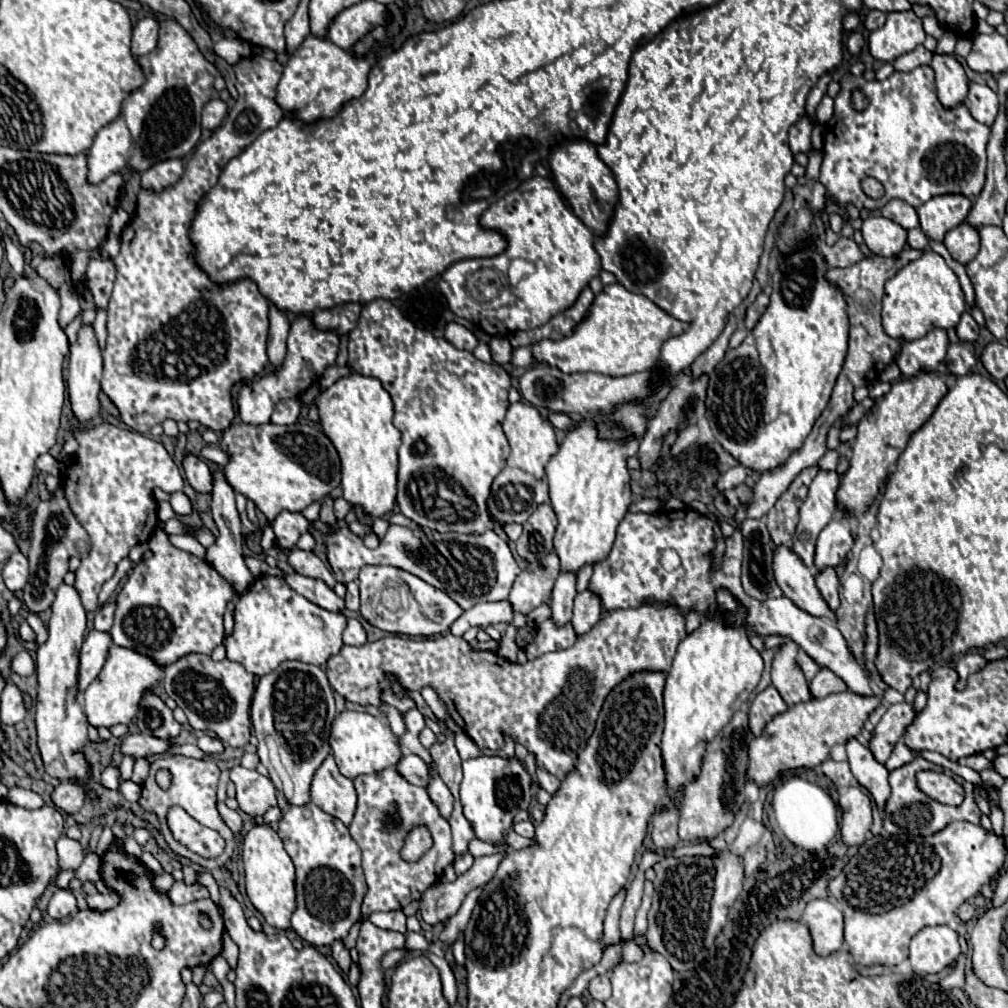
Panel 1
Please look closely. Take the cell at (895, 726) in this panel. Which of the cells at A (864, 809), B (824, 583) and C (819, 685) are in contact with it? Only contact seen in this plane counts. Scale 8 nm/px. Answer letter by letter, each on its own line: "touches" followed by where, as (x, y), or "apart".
A: apart
B: apart
C: apart

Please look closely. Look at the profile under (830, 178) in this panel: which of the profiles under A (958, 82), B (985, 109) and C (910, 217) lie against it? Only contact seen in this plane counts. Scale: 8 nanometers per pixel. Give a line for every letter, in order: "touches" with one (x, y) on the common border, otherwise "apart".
A: touches (936, 91)
B: touches (974, 117)
C: touches (902, 200)

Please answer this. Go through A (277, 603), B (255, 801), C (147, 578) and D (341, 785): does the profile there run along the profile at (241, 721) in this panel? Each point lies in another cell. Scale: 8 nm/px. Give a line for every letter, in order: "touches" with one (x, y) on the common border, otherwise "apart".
A: touches (242, 666)
B: apart
C: touches (186, 655)
D: apart

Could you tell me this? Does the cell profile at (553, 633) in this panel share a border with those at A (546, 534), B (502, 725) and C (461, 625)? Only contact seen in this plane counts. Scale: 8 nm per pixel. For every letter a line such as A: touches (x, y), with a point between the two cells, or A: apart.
A: apart
B: touches (555, 650)
C: apart

